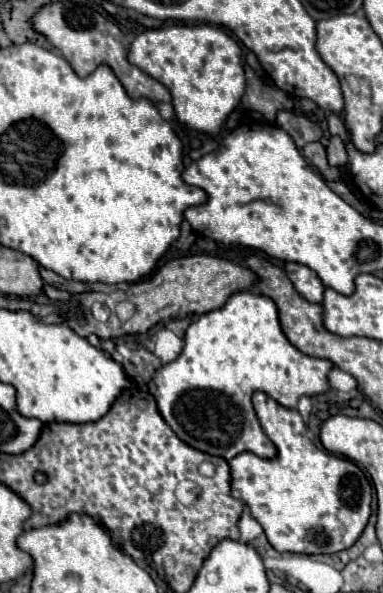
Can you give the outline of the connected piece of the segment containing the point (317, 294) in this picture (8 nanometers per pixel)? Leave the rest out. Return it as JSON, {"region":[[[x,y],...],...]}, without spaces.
{"region":[[[287,263],[285,273],[291,277],[293,285],[299,289],[299,293],[303,293],[303,297],[307,297],[307,301],[311,301],[311,303],[323,301],[325,285],[313,269],[299,265],[299,263]]]}

